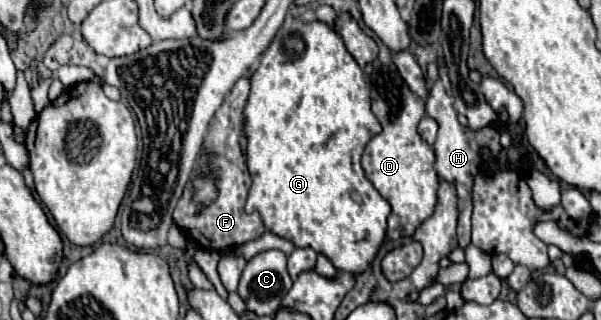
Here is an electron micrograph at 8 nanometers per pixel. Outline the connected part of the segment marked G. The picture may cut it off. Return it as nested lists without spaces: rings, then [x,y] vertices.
[[[293,18],[287,26],[279,28],[279,32],[271,40],[269,48],[263,52],[257,70],[251,74],[251,92],[249,92],[247,106],[243,110],[243,134],[247,138],[247,154],[245,156],[247,156],[247,168],[249,168],[253,184],[249,188],[249,198],[247,198],[247,204],[245,204],[245,212],[257,210],[269,232],[291,240],[297,248],[309,246],[315,252],[325,254],[333,262],[335,268],[343,268],[345,272],[351,272],[351,274],[363,272],[373,262],[373,258],[377,256],[379,246],[385,240],[387,216],[391,214],[389,202],[365,178],[363,168],[361,168],[361,154],[363,154],[367,142],[379,132],[381,132],[381,126],[379,126],[379,120],[375,118],[375,114],[371,112],[371,98],[369,98],[369,90],[367,90],[363,72],[361,72],[359,64],[355,62],[355,58],[347,52],[345,44],[343,44],[343,38],[329,24],[325,24],[321,20],[313,20],[313,22],[303,24],[299,18]]]

